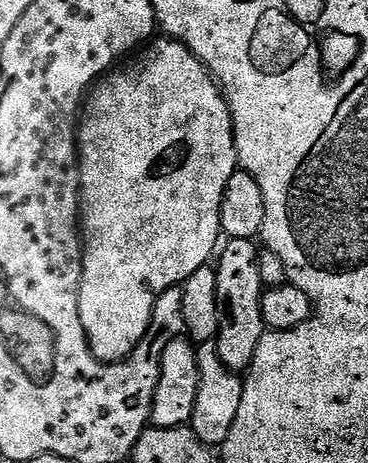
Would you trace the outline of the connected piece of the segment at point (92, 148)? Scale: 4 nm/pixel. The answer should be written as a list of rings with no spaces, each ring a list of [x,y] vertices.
[[[166,36],[156,37],[143,52],[143,59],[140,62],[128,61],[126,63],[128,66],[124,70],[112,69],[86,95],[85,105],[77,122],[79,213],[81,215],[79,319],[91,344],[91,355],[98,362],[108,364],[128,358],[137,348],[139,341],[147,336],[147,330],[151,327],[153,308],[165,291],[174,286],[182,287],[187,278],[193,276],[193,272],[197,272],[197,268],[208,265],[212,261],[220,245],[221,200],[225,196],[225,184],[229,184],[229,176],[233,176],[239,166],[235,147],[235,129],[231,123],[231,109],[227,107],[227,100],[219,89],[219,83],[211,77],[211,72],[204,66],[203,61],[182,42],[176,42],[175,39]]]

